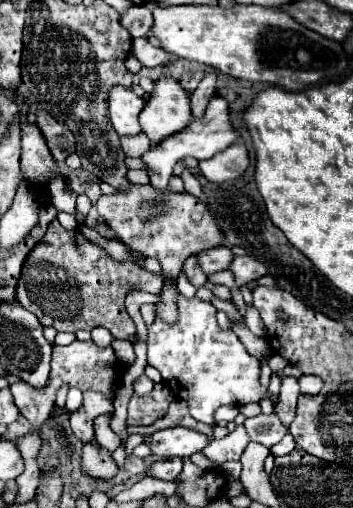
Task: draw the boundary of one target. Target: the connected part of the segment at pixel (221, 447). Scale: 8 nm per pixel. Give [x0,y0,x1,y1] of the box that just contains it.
[203,426,249,466]

